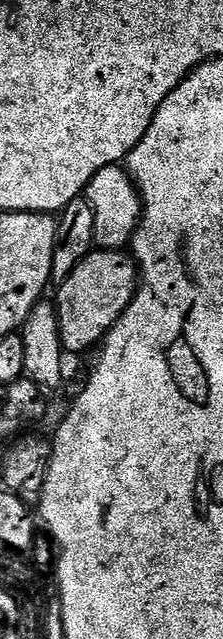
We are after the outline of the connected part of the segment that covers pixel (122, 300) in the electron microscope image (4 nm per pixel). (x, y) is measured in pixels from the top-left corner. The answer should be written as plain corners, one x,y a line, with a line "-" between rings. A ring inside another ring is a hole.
98,249
79,263
68,279
57,286
56,308
63,350
67,354
82,353
99,344
110,332
120,315
132,303
138,289
140,270
126,251

